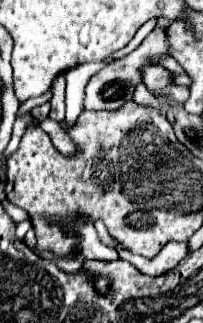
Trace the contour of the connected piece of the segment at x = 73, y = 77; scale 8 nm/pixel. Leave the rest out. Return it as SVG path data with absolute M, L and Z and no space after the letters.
M102 59L96 63L82 63L68 69L68 75L66 75L66 83L68 83L66 85L66 121L68 123L74 123L80 111L84 109L82 95L86 91L86 83L98 73L98 69L106 67L110 61L112 59Z

